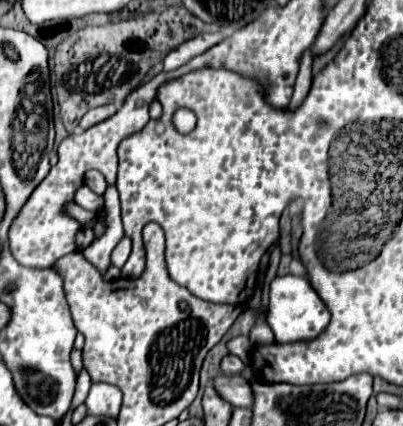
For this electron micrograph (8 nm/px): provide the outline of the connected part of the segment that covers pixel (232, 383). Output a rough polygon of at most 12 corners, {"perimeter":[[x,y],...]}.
{"perimeter":[[217,376],[217,392],[233,406],[251,408],[253,388],[243,378]]}

